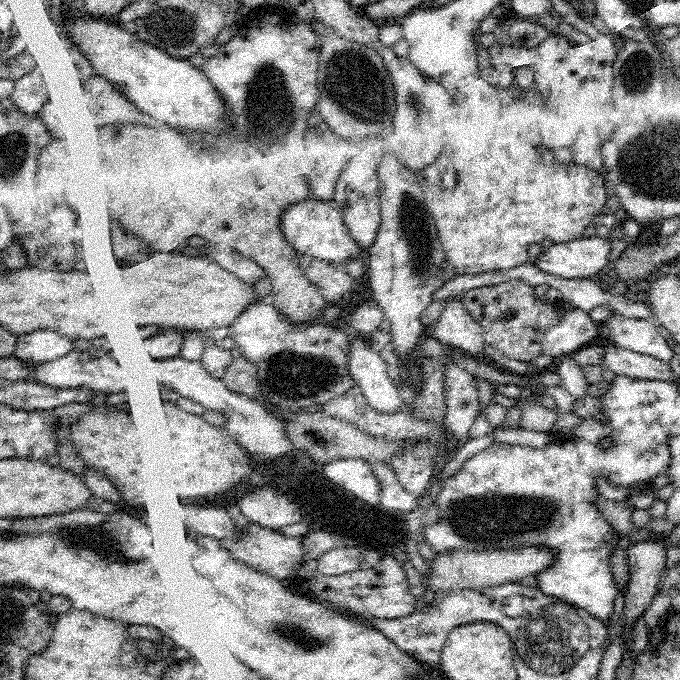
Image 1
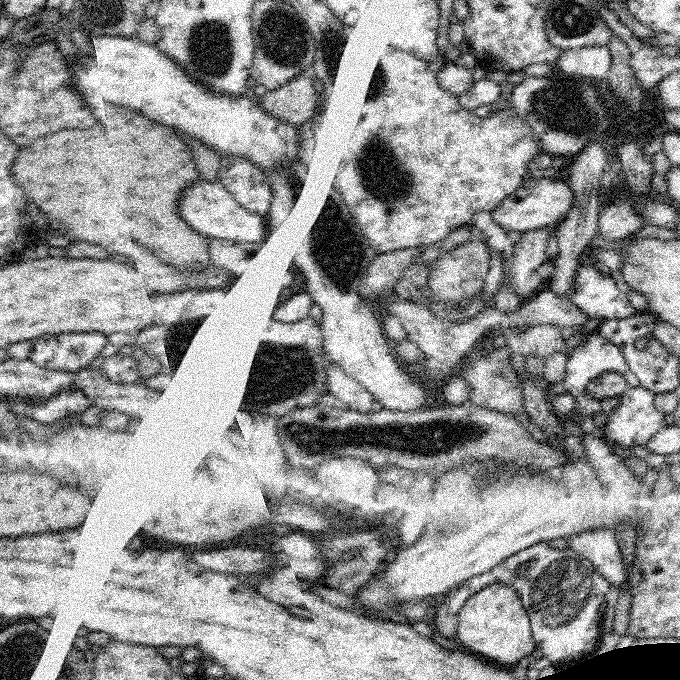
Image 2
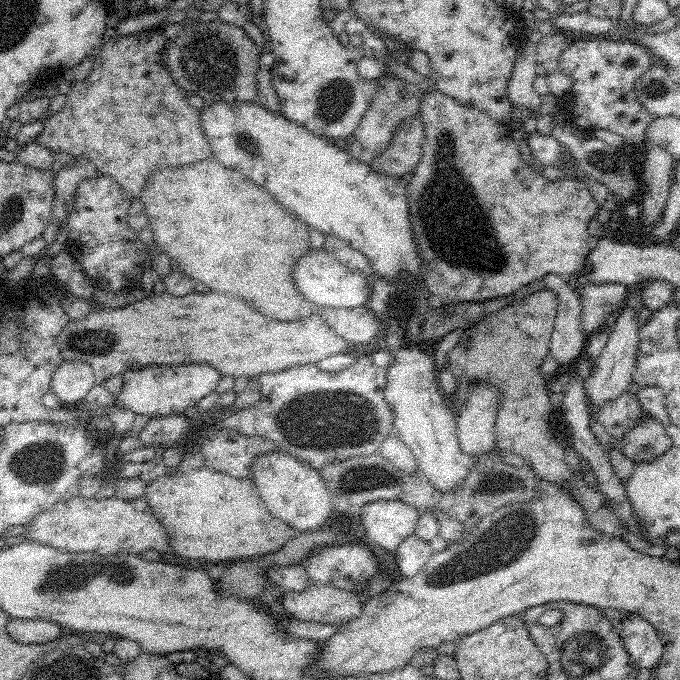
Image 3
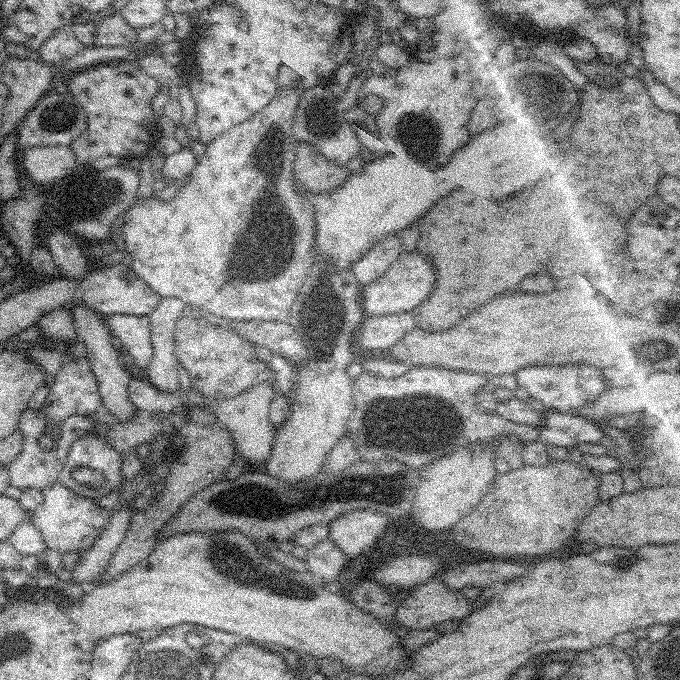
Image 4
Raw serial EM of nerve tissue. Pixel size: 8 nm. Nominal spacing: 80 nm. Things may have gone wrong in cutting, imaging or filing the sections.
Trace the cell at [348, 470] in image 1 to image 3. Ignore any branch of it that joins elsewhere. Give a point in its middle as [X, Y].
[389, 523]

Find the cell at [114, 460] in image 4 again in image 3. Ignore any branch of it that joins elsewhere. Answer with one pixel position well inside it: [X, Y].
[649, 441]

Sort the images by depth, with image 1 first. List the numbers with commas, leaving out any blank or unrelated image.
1, 2, 4, 3

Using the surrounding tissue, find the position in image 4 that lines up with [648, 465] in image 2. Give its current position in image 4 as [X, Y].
[52, 565]

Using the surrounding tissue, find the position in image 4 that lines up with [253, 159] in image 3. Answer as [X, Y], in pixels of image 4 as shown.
[494, 186]

